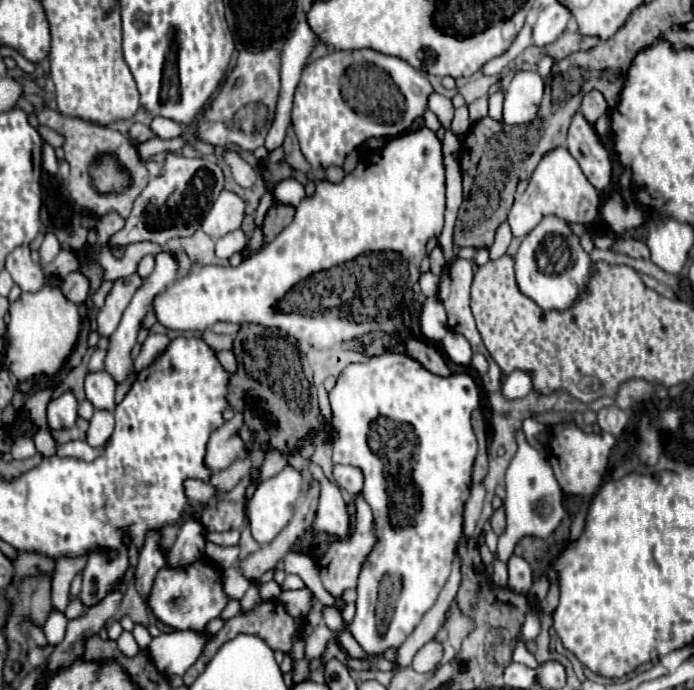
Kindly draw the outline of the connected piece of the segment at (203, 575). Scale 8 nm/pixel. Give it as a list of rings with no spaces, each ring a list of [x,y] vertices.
[[[198,559],[188,567],[160,569],[148,597],[148,607],[158,621],[176,631],[204,631],[212,619],[220,617],[228,601],[230,597],[224,593],[222,571],[214,563]]]

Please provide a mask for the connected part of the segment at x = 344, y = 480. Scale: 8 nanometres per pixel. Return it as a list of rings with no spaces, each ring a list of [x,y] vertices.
[[[334,465],[332,475],[340,487],[344,487],[352,497],[358,497],[362,491],[362,475],[360,469],[350,465]]]

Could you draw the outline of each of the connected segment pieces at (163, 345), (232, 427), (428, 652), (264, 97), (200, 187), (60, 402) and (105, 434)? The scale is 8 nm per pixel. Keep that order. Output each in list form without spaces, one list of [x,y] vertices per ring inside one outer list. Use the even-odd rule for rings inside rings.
[[[148,335],[148,339],[142,345],[140,355],[134,359],[136,373],[150,367],[168,349],[168,345],[170,345],[170,339],[166,335]]]
[[[236,413],[234,419],[226,421],[220,429],[216,429],[210,435],[210,441],[206,445],[206,469],[210,469],[210,473],[220,471],[224,467],[228,467],[232,461],[242,459],[246,455],[246,447],[242,443],[240,437],[236,437],[236,429],[242,427],[242,415]]]
[[[428,641],[412,659],[412,669],[418,673],[434,671],[442,657],[442,645],[438,641]]]
[[[264,49],[264,51],[258,51],[258,53],[250,53],[250,51],[240,51],[238,55],[238,61],[236,61],[236,67],[230,71],[230,75],[226,77],[220,93],[212,99],[212,103],[206,107],[198,127],[196,127],[196,139],[200,139],[202,143],[208,143],[208,145],[238,145],[240,149],[246,149],[246,151],[254,151],[258,149],[264,139],[266,139],[266,129],[260,129],[260,131],[254,131],[250,135],[242,133],[242,131],[234,131],[230,127],[232,123],[232,117],[234,113],[244,107],[244,105],[250,105],[250,103],[258,103],[258,105],[264,105],[268,111],[274,109],[276,105],[276,97],[278,97],[278,89],[280,89],[280,77],[278,77],[278,69],[280,69],[280,51],[276,49]]]
[[[168,155],[166,163],[162,165],[162,175],[150,179],[142,195],[136,199],[132,215],[126,219],[124,229],[110,237],[108,247],[126,247],[138,241],[164,245],[174,237],[192,235],[200,227],[202,219],[210,211],[210,205],[218,199],[218,193],[222,193],[222,189],[224,173],[218,163],[210,159],[186,159],[180,155]]]
[[[64,389],[62,395],[52,399],[46,407],[48,427],[54,431],[70,429],[76,425],[76,419],[78,419],[78,401],[72,389]]]
[[[96,409],[94,417],[90,419],[88,429],[88,443],[92,447],[100,447],[110,439],[110,433],[114,433],[114,413],[106,409]]]

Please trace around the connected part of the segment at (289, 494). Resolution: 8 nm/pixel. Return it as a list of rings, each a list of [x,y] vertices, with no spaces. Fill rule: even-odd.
[[[290,465],[284,471],[280,471],[276,477],[272,477],[256,487],[256,491],[248,503],[248,519],[250,519],[252,537],[260,545],[274,541],[274,537],[288,525],[290,517],[294,515],[294,507],[300,497],[300,489],[302,489],[302,473],[294,471]]]

